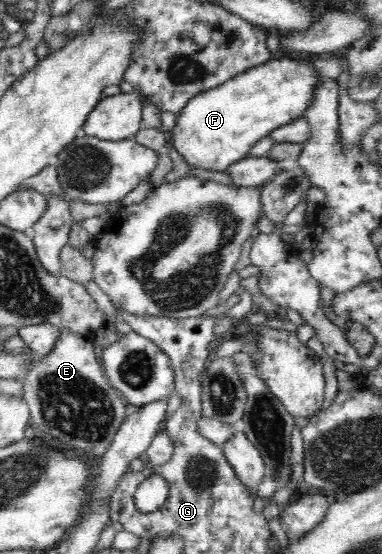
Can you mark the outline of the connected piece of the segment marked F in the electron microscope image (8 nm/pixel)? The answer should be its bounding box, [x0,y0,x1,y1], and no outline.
[168,55,319,171]

